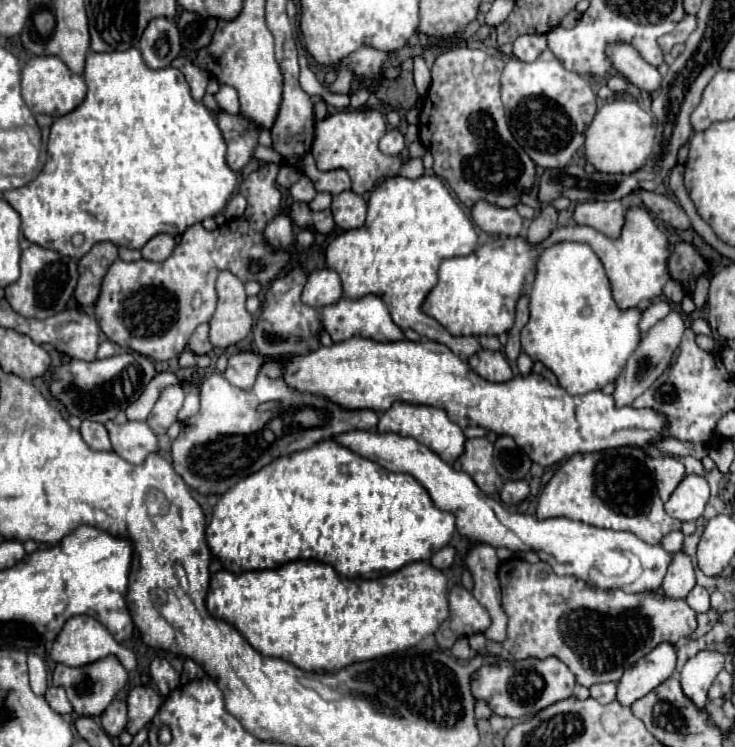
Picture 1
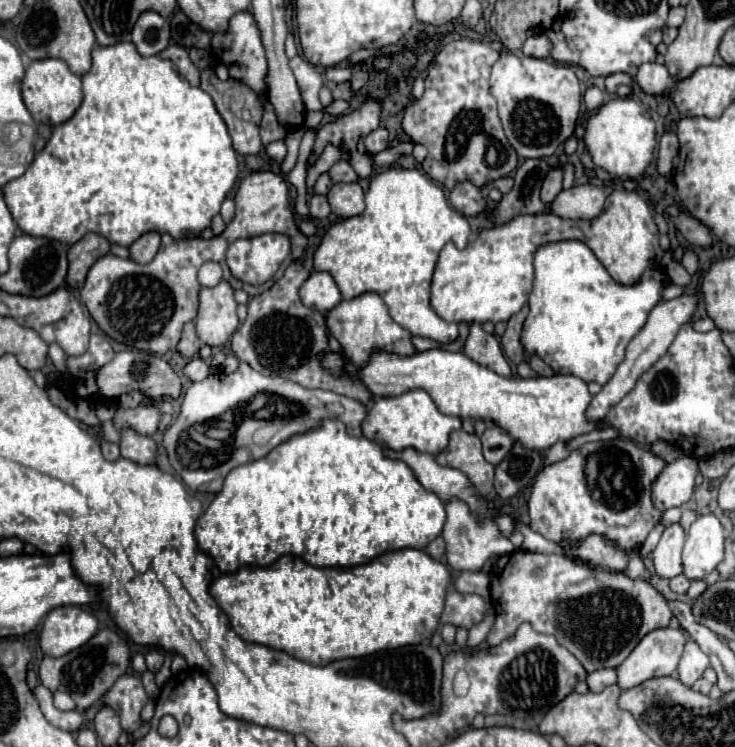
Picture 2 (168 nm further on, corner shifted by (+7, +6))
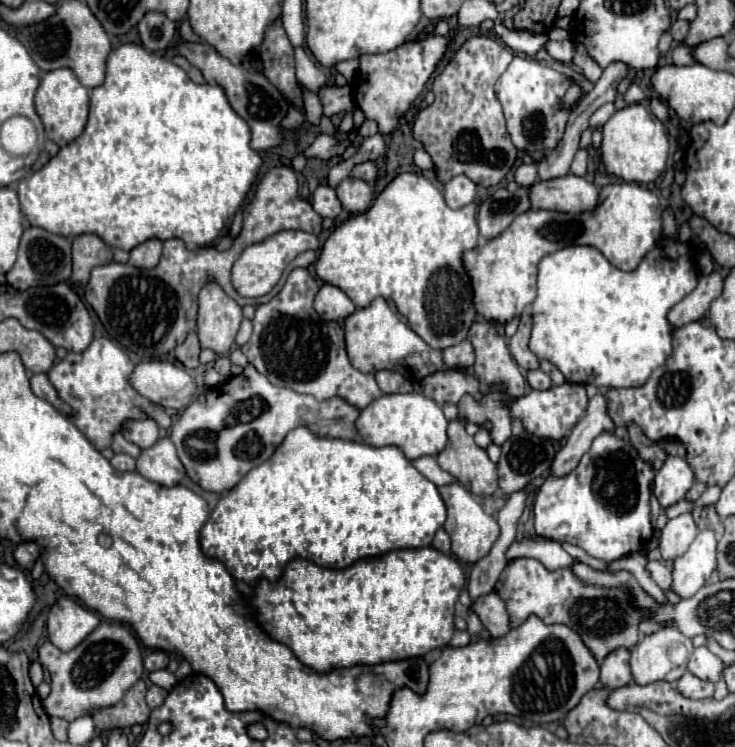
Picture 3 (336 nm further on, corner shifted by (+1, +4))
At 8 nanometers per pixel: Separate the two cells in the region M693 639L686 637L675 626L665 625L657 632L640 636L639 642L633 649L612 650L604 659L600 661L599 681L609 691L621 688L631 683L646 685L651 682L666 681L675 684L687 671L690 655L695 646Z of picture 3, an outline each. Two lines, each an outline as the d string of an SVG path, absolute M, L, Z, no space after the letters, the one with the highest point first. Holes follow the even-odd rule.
M665 625L657 632L640 636L639 642L631 649L630 666L634 677L633 683L646 685L666 681L675 684L687 671L690 655L695 648L692 644L693 639L686 637L672 625Z
M619 648L612 650L600 661L602 672L600 672L599 681L609 691L633 683L634 677L631 671L630 658L631 649Z

